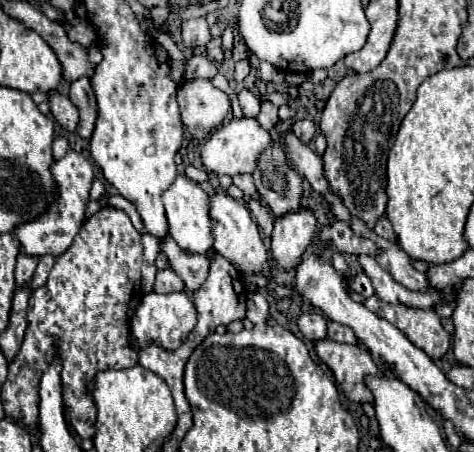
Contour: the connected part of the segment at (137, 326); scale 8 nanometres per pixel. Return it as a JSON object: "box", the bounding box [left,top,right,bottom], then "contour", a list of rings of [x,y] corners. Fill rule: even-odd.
{"box":[131,291,197,349],"contour":[[[173,291],[173,293],[149,293],[141,299],[133,321],[131,321],[131,333],[135,335],[139,347],[145,347],[149,343],[157,343],[163,349],[177,349],[183,339],[193,331],[197,323],[195,305],[189,299],[185,291]]]}

